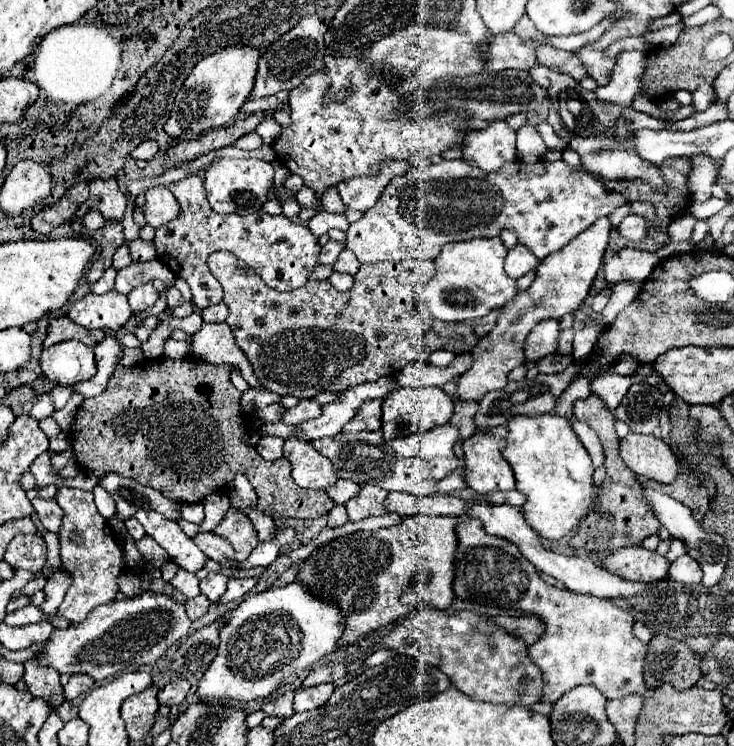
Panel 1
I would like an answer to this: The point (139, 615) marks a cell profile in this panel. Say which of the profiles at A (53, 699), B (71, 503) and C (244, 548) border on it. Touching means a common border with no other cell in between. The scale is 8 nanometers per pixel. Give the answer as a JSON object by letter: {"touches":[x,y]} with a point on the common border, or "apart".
{"A":{"touches":[48,665]},"B":{"touches":[91,612]},"C":"apart"}

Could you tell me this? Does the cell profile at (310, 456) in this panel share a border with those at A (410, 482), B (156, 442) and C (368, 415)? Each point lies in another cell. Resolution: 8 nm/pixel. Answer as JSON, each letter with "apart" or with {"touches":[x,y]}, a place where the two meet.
{"A":{"touches":[325,457]},"B":{"touches":[295,480]},"C":"apart"}

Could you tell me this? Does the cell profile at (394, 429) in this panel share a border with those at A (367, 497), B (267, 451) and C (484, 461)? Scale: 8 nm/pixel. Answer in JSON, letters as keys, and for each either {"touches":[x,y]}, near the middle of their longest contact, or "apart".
{"A":"apart","B":"apart","C":"apart"}

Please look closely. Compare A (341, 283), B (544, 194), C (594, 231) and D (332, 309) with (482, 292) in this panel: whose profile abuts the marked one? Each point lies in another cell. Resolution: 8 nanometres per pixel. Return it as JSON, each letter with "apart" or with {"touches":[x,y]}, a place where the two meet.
{"A":"apart","B":{"touches":[465,239]},"C":{"touches":[511,299]},"D":{"touches":[427,305]}}

